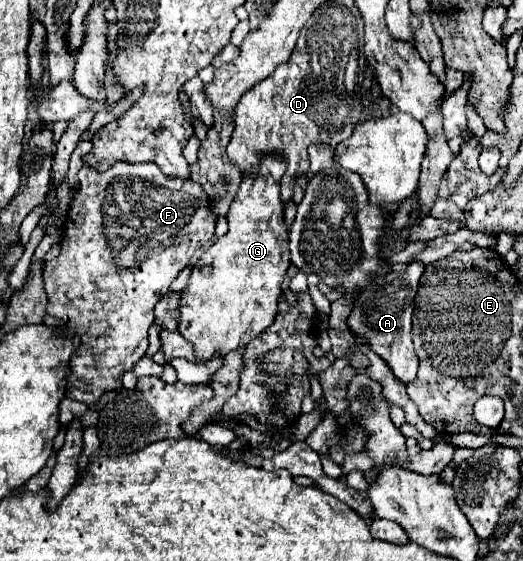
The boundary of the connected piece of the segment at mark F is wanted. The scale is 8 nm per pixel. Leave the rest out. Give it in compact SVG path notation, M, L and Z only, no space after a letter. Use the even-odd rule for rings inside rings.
M117 162L111 170L99 174L89 166L83 166L79 170L79 190L73 194L71 206L69 206L69 218L65 220L65 230L63 230L63 238L61 238L61 254L57 258L53 258L51 262L45 262L43 266L43 286L45 286L45 294L47 294L47 312L55 318L61 318L67 326L67 334L69 336L79 336L81 344L79 348L73 352L71 360L69 360L69 370L71 374L67 376L67 396L73 400L79 400L83 404L89 406L89 410L97 410L97 402L105 392L113 392L113 390L121 390L121 376L127 370L133 370L135 362L141 360L147 352L149 340L147 340L147 330L153 324L155 316L155 304L169 292L169 284L177 278L177 274L189 264L189 260L195 256L195 252L199 248L203 248L215 234L215 222L217 216L209 206L209 196L203 192L201 184L193 182L193 180L185 180L185 178L175 178L175 176L167 176L163 174L157 164L127 164L127 162ZM127 204L135 204L135 210L129 210Z

